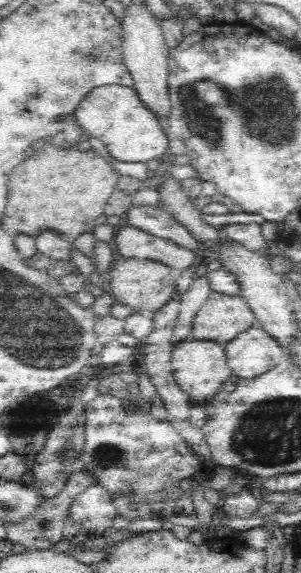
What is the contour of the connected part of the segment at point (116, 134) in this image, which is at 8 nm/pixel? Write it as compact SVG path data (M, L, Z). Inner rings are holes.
M112 84L93 88L74 112L73 120L80 123L90 136L102 140L113 158L120 162L145 163L162 158L169 150L170 138L158 121L158 115L146 107L134 87Z

